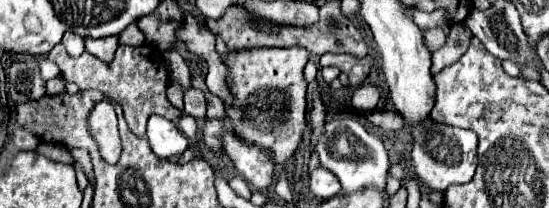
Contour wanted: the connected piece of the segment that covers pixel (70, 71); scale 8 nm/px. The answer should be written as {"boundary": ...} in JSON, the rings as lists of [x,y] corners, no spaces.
{"boundary":[[[56,44],[48,52],[48,60],[56,62],[60,72],[62,72],[62,78],[78,84],[80,90],[100,90],[100,92],[104,92],[104,96],[116,100],[124,108],[128,128],[138,138],[146,136],[146,120],[152,114],[164,116],[168,120],[176,120],[176,118],[182,116],[182,112],[178,108],[174,108],[166,98],[168,70],[166,70],[164,56],[156,48],[152,48],[150,44],[120,46],[116,50],[116,58],[110,64],[98,60],[96,56],[92,56],[88,52],[84,52],[80,58],[72,58],[72,56],[66,54],[62,44]]]}

